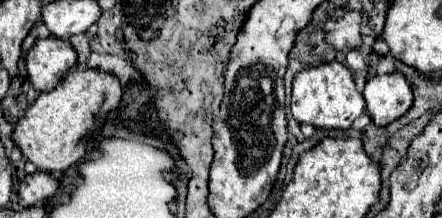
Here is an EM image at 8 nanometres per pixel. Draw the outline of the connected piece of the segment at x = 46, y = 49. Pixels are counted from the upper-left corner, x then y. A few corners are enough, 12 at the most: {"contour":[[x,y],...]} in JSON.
{"contour":[[35,42],[25,66],[35,88],[47,92],[75,66],[71,42]]}

